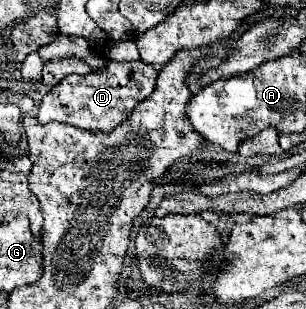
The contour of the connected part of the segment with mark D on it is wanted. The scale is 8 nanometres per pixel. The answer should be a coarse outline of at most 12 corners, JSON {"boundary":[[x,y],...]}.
{"boundary":[[141,61],[67,75],[39,123],[109,133],[155,89]]}

